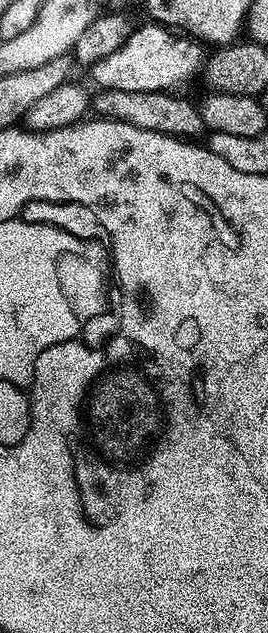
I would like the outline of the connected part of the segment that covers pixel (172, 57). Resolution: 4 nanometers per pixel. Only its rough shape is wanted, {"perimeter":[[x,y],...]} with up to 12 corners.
{"perimeter":[[146,22],[94,80],[112,90],[177,89],[204,64],[197,39]]}

